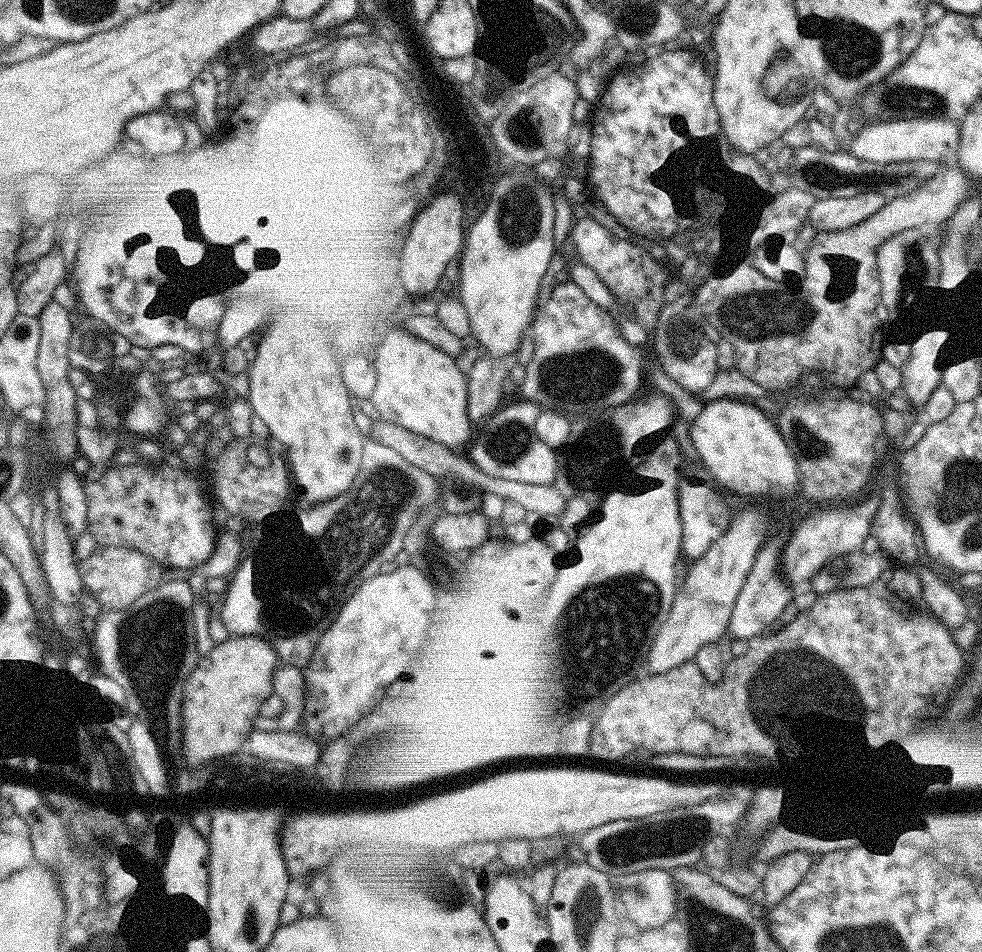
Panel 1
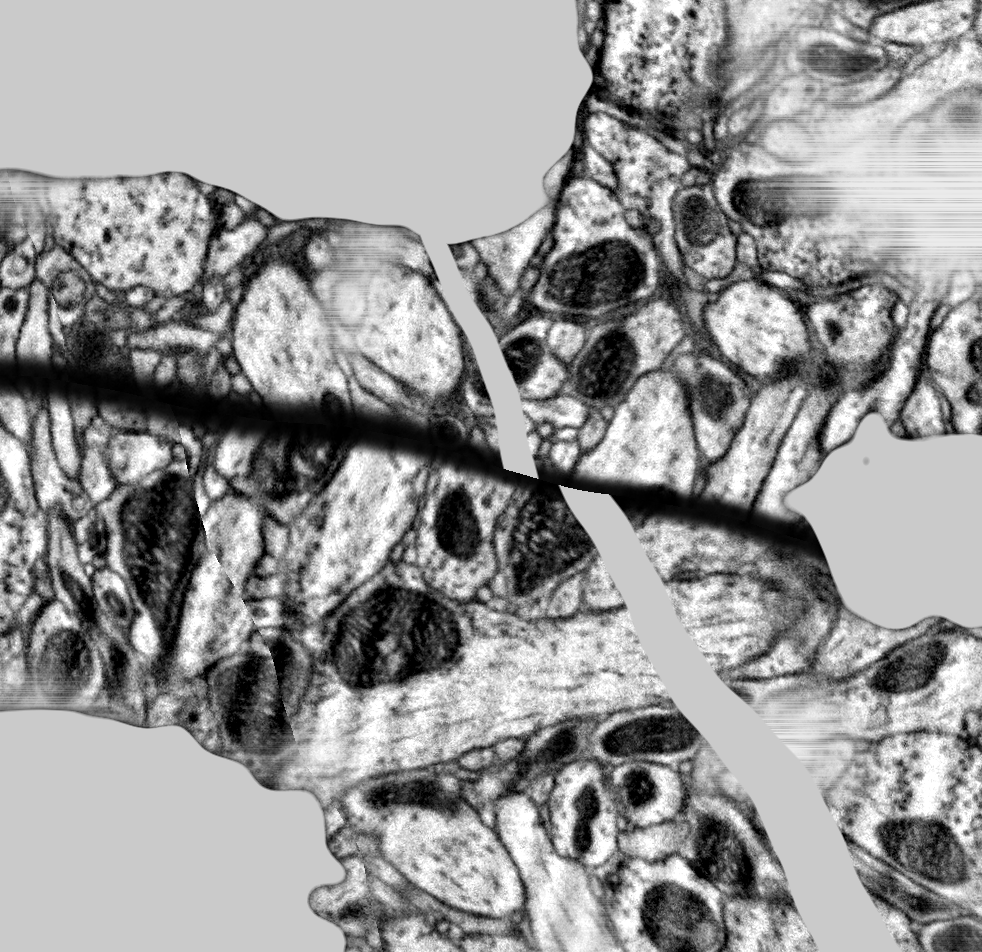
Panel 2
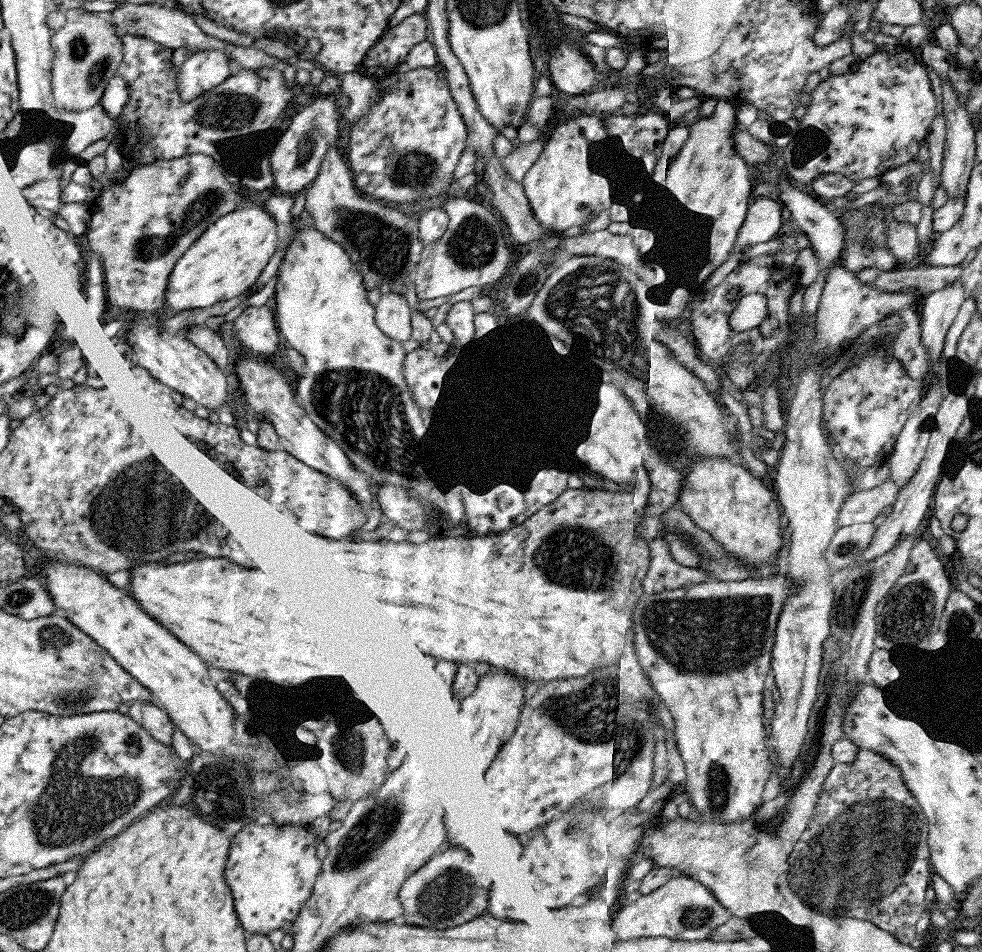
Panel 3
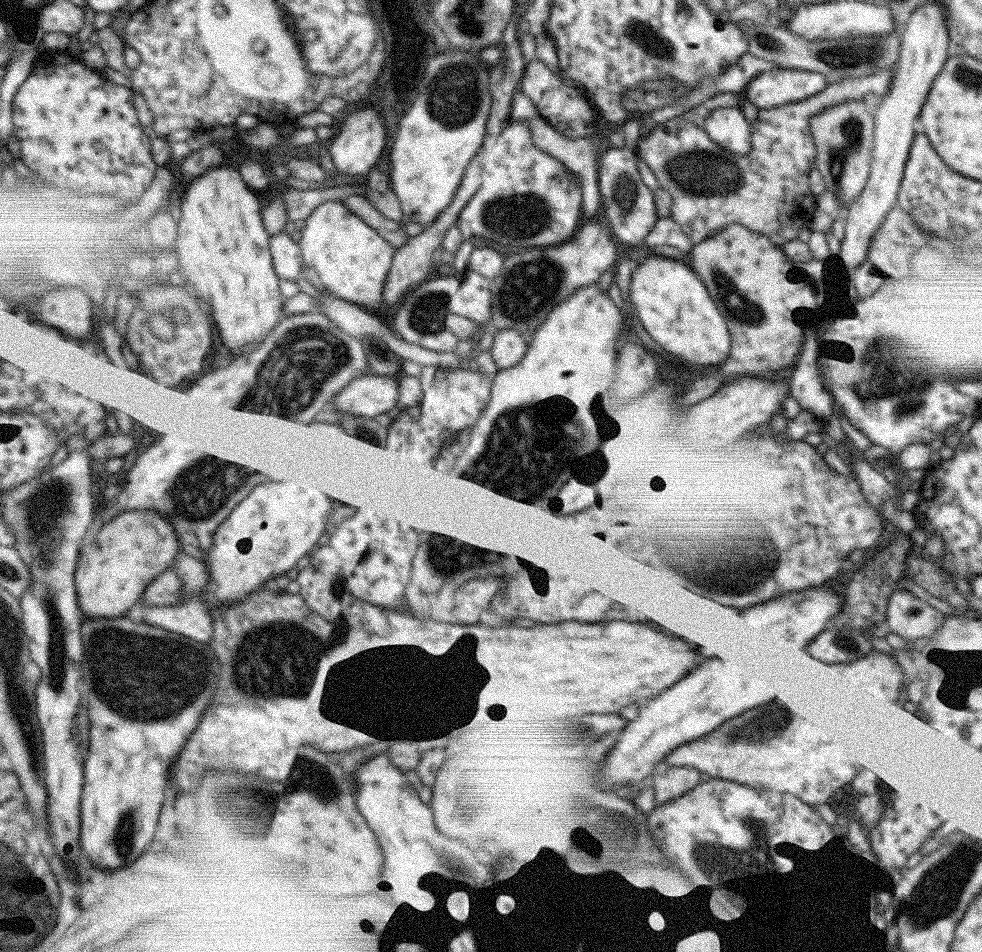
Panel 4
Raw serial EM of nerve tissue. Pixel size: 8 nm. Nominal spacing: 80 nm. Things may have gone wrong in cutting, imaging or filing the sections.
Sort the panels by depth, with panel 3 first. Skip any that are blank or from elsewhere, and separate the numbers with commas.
3, 4, 1, 2

